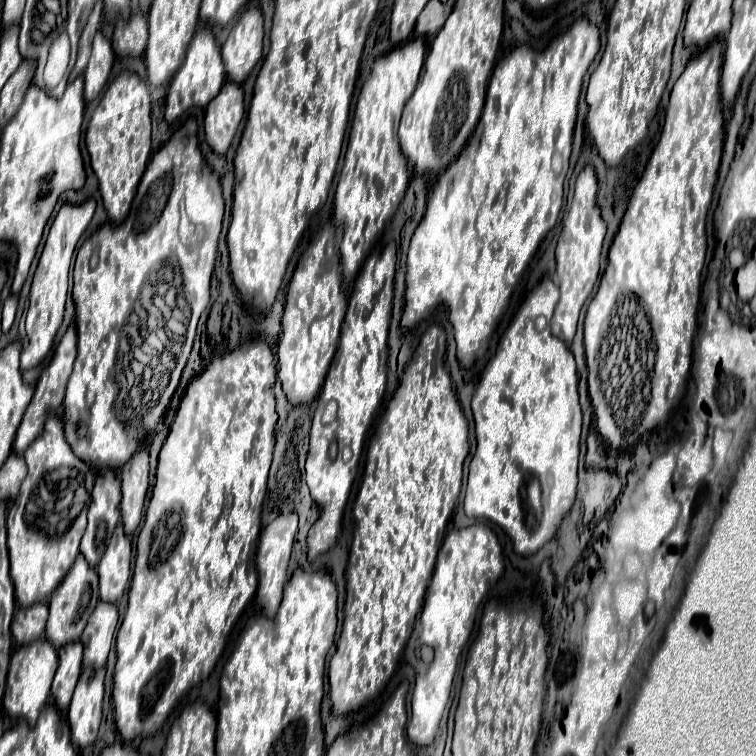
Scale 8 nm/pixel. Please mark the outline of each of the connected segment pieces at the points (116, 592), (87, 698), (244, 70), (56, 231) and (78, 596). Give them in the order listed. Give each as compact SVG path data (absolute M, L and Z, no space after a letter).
M122 524L114 530L110 544L96 568L100 576L100 598L106 602L116 602L130 582L130 562L132 562L132 542L124 534Z
M84 670L74 690L74 698L68 712L72 742L76 748L86 748L96 740L102 722L102 696L104 670L98 670L96 674Z
M258 8L246 10L228 40L222 46L222 60L226 68L226 76L230 82L242 84L252 68L262 58L262 40L264 40L264 20Z
M90 198L80 206L70 206L64 204L58 212L58 216L52 222L50 234L46 238L44 244L44 252L40 256L34 280L32 280L32 288L30 288L30 306L28 306L28 314L26 314L26 334L28 334L28 346L22 350L22 370L30 370L36 364L40 364L46 354L52 350L54 346L54 336L62 324L62 316L64 316L64 302L66 302L66 294L68 294L68 270L72 264L72 256L76 250L76 244L82 236L82 232L86 230L86 226L92 220L96 202Z
M80 554L68 572L66 580L56 588L50 598L50 618L46 624L46 638L56 646L62 648L68 642L80 640L80 634L88 620L84 620L84 592L92 582L92 568Z

